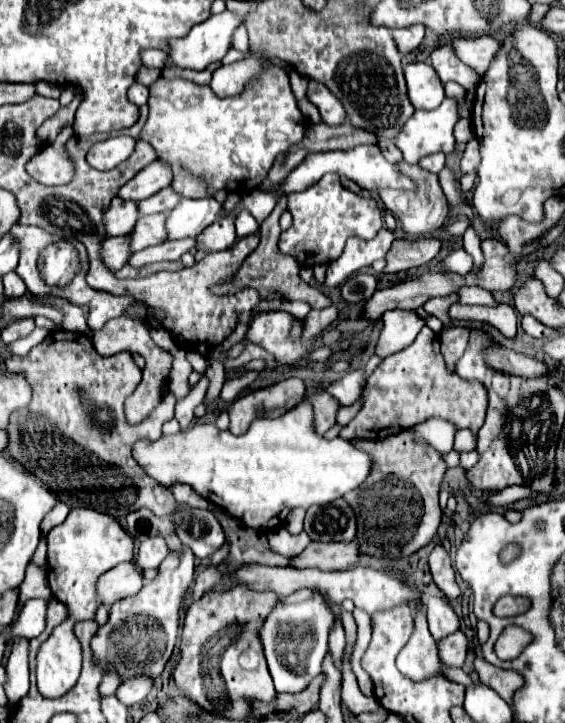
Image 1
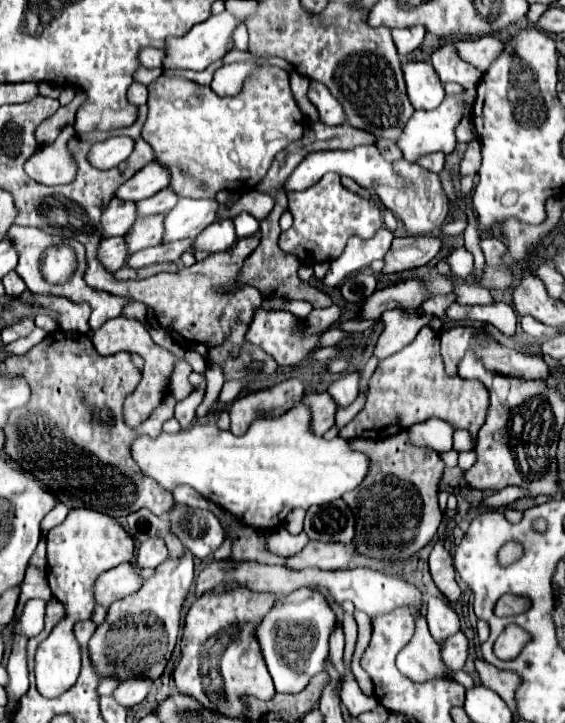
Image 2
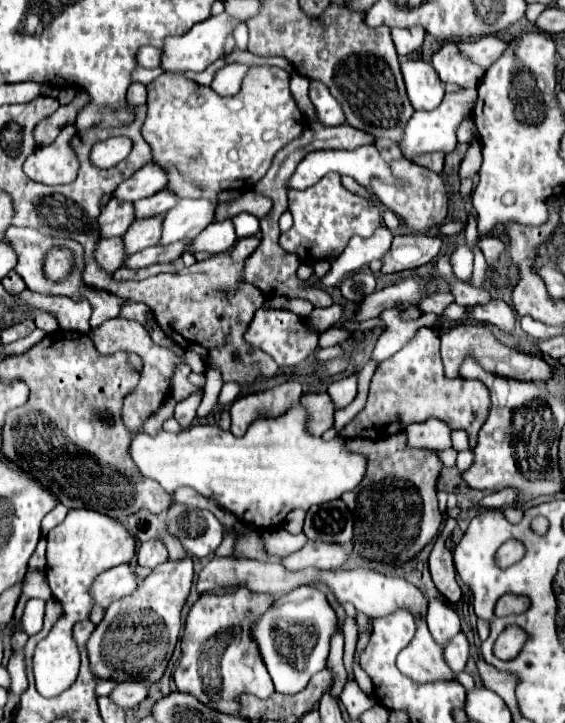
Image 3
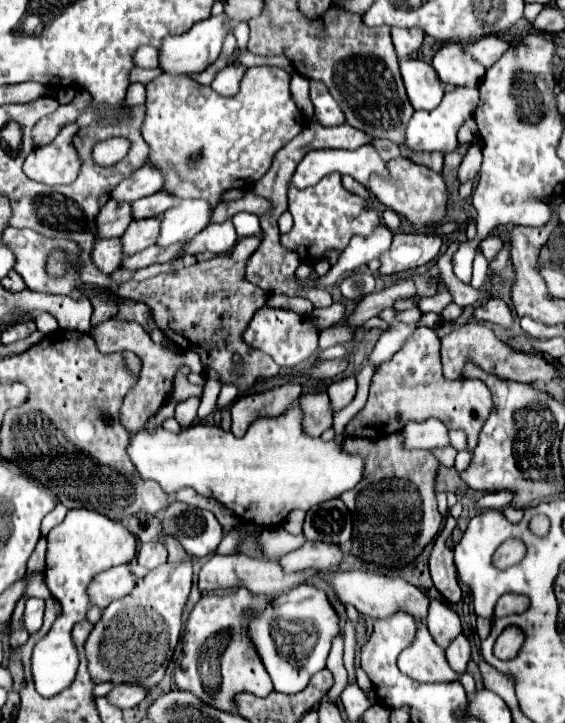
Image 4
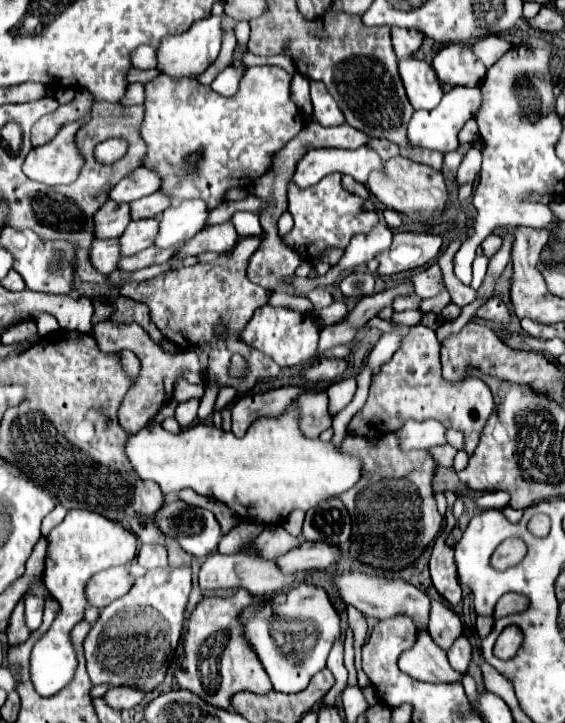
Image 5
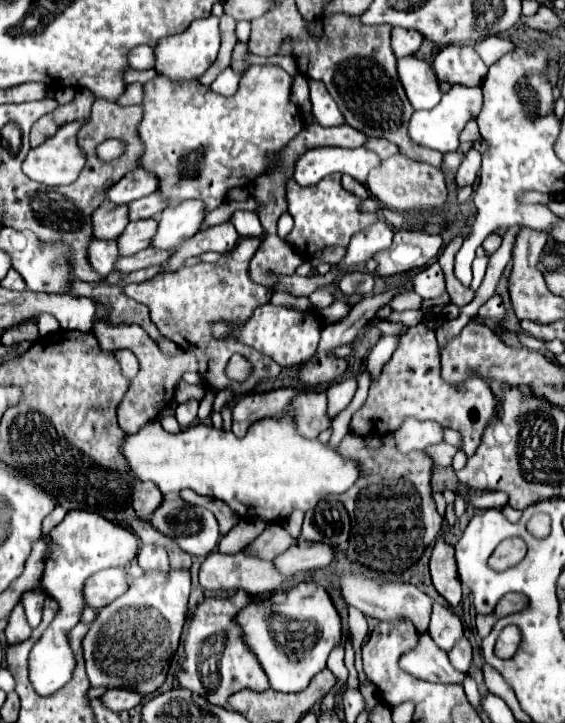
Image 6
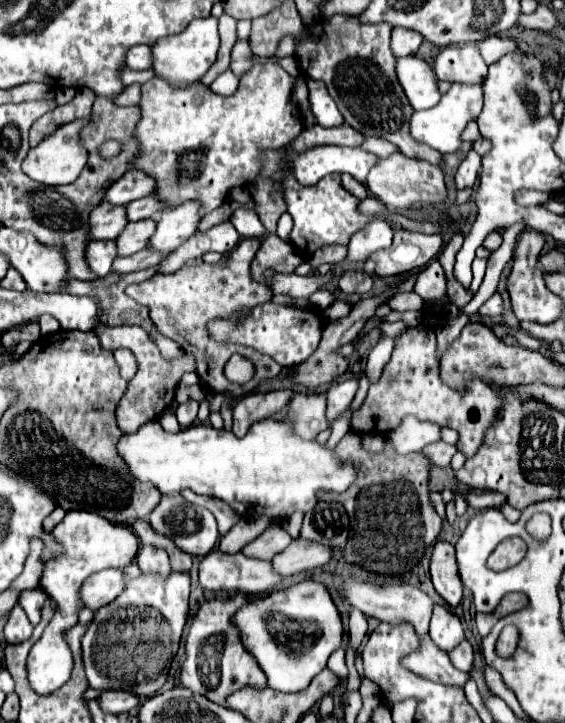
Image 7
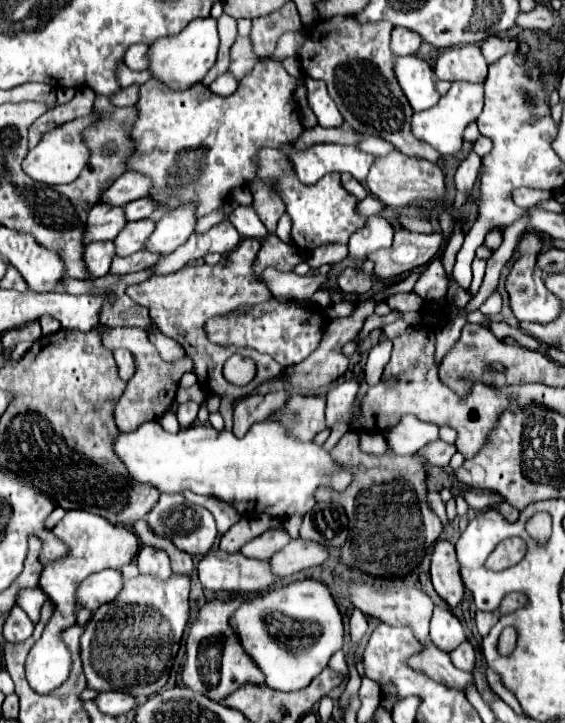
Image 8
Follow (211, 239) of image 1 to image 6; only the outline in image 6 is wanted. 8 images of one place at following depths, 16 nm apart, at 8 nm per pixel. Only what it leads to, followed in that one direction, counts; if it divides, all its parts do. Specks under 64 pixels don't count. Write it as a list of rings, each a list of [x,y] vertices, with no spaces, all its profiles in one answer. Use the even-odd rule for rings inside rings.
[[[222,222],[204,232],[196,232],[192,240],[186,240],[180,248],[176,248],[176,252],[172,254],[172,260],[166,260],[162,268],[164,272],[178,270],[180,266],[184,266],[188,258],[198,258],[204,252],[220,252],[220,254],[230,252],[238,244],[238,240],[240,236],[238,232],[234,232],[232,222]]]

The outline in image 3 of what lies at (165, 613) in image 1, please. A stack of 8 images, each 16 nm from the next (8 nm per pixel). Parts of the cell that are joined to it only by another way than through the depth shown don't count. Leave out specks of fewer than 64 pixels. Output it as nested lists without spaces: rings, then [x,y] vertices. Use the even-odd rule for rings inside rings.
[[[186,558],[176,564],[166,562],[140,580],[132,594],[112,602],[106,608],[102,622],[96,624],[88,638],[92,676],[96,676],[96,680],[114,680],[118,684],[126,680],[156,684],[164,676],[166,664],[178,642],[182,628],[182,608],[190,594],[190,586],[192,560]]]

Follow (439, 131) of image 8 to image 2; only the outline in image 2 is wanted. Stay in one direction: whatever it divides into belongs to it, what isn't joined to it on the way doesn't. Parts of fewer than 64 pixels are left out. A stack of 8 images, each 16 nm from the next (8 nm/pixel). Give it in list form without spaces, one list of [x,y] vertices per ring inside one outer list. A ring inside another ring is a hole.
[[[462,90],[460,94],[446,94],[446,98],[442,100],[442,104],[436,110],[418,110],[412,114],[410,122],[406,124],[400,140],[396,142],[398,148],[402,150],[404,158],[408,162],[416,162],[416,158],[430,154],[430,152],[444,152],[450,154],[456,148],[456,136],[454,130],[460,124],[460,120],[464,118],[464,112],[468,112],[472,108],[472,104],[476,102],[476,90]]]

